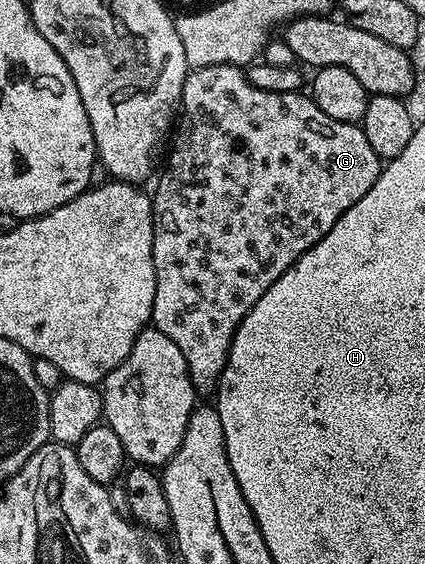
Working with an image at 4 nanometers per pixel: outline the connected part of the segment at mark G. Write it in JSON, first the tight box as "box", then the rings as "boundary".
{"box":[151,65,382,394],"boundary":[[[207,65],[206,67],[195,67],[189,72],[188,78],[184,80],[180,104],[178,106],[178,128],[175,130],[174,136],[170,141],[170,149],[172,145],[172,154],[169,155],[168,166],[165,167],[164,174],[161,175],[160,182],[156,185],[156,193],[153,192],[151,194],[152,238],[154,239],[154,275],[156,276],[156,290],[154,291],[154,307],[152,308],[151,324],[158,331],[162,331],[162,335],[166,335],[166,339],[174,339],[174,344],[177,345],[178,351],[182,351],[182,355],[188,364],[188,373],[192,377],[192,386],[196,388],[197,394],[215,394],[216,387],[220,383],[222,371],[226,367],[226,359],[228,358],[228,352],[232,346],[232,340],[236,334],[236,329],[240,326],[242,318],[252,310],[254,303],[258,303],[258,299],[262,299],[262,295],[266,295],[266,291],[270,291],[270,287],[274,282],[276,282],[276,280],[278,280],[307,249],[313,249],[316,244],[331,231],[334,227],[334,223],[338,223],[338,219],[342,219],[342,215],[346,211],[350,211],[350,207],[354,207],[354,203],[358,203],[358,199],[362,199],[362,195],[366,195],[366,191],[370,191],[370,187],[374,187],[374,183],[380,174],[382,159],[376,154],[374,147],[370,147],[370,143],[366,143],[366,135],[364,134],[363,128],[361,128],[359,124],[351,125],[350,123],[342,123],[338,119],[330,119],[330,115],[326,115],[326,111],[322,111],[322,107],[318,107],[313,103],[311,96],[304,94],[303,97],[302,94],[303,92],[300,91],[295,93],[260,91],[258,87],[254,87],[248,82],[247,72],[238,65]]]}

